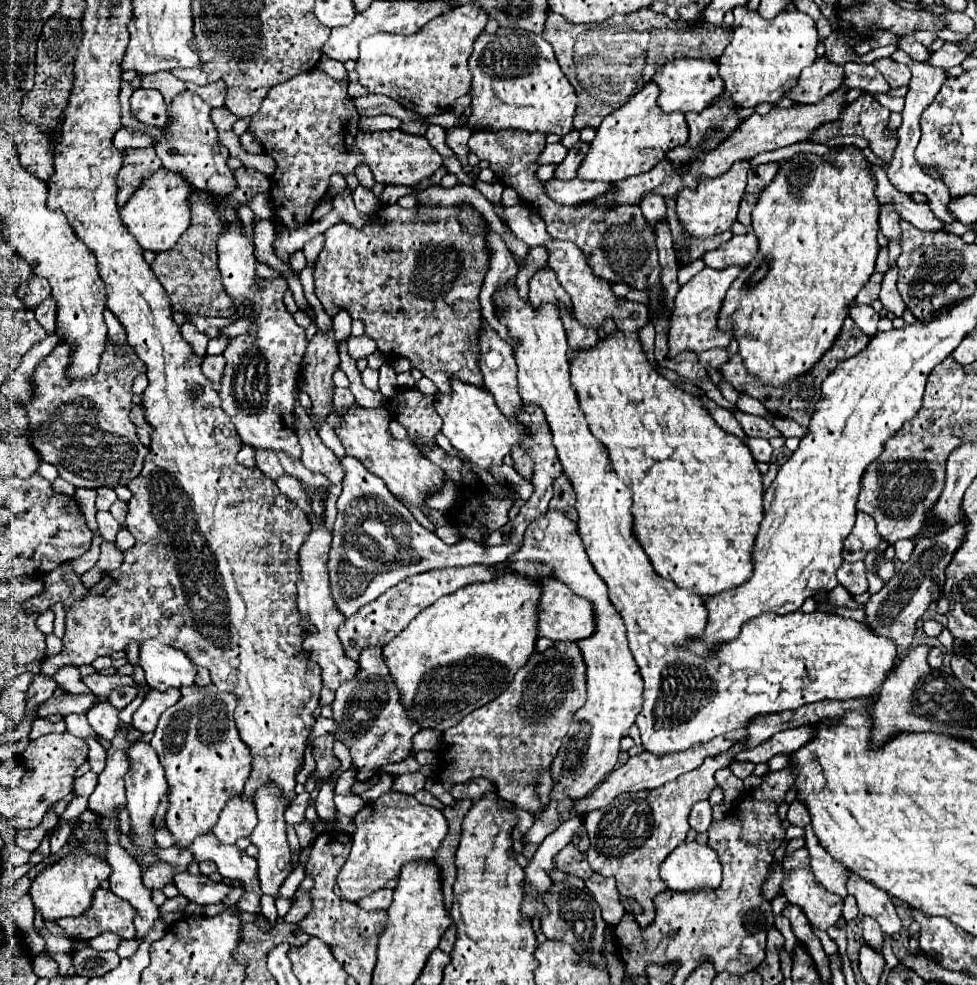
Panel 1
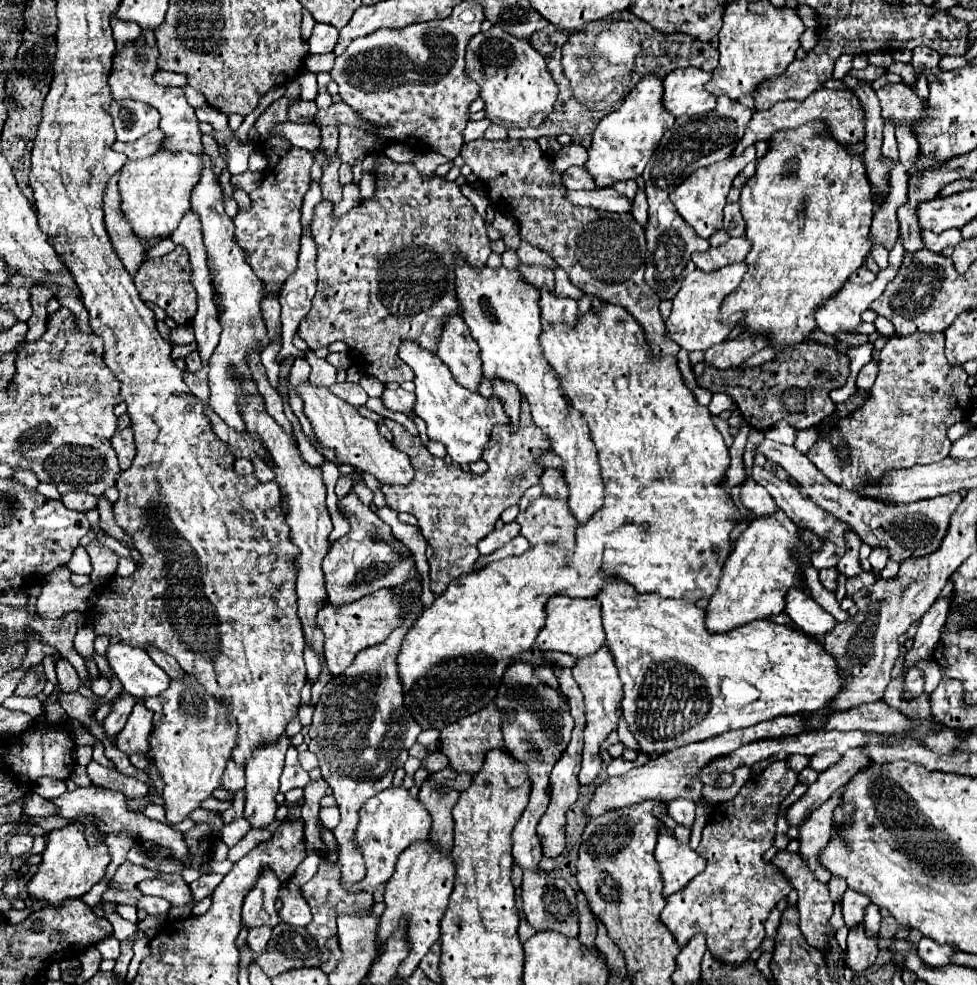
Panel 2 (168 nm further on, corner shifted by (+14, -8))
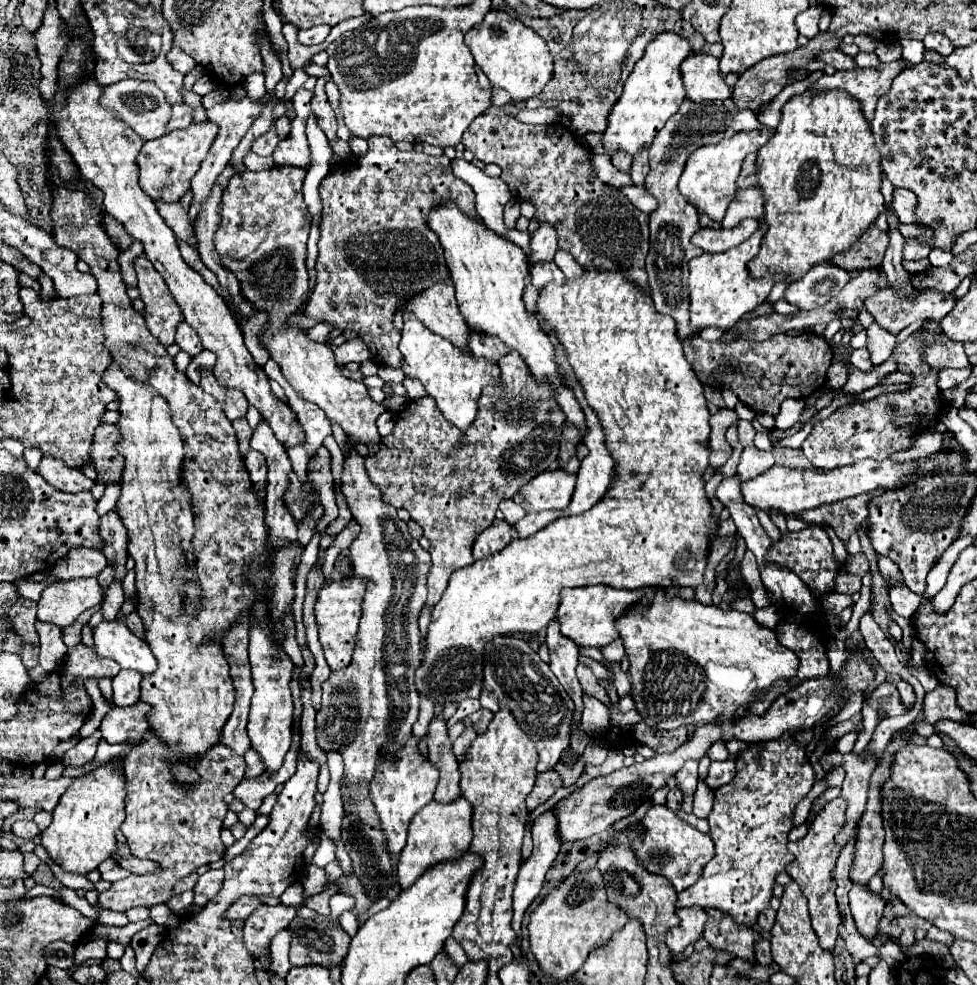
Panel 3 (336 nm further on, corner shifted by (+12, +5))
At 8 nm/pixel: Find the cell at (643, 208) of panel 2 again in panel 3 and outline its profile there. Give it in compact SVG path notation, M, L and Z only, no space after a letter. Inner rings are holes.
M648 149L640 151L638 155L634 155L634 163L632 163L632 169L630 169L632 183L634 185L644 185L646 173L648 173Z

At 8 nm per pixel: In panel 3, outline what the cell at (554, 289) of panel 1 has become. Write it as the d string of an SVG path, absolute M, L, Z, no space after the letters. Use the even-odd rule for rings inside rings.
M544 223L538 227L538 231L532 235L530 239L530 263L534 261L554 261L554 255L558 251L558 245L556 245L556 231Z

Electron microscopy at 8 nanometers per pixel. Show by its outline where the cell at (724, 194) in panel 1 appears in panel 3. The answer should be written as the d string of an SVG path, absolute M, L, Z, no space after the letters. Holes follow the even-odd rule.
M756 129L756 131L742 131L734 135L732 139L724 139L716 145L700 147L690 155L686 161L684 173L678 183L678 191L698 209L698 213L708 215L712 221L722 221L724 213L728 209L728 203L732 201L736 193L736 177L740 173L740 165L744 157L752 151L758 151L766 141L770 139L770 129Z

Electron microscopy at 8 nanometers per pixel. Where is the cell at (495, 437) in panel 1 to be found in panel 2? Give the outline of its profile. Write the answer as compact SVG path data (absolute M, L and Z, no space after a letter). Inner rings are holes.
M406 340L400 348L398 348L398 358L408 364L412 370L414 370L414 384L416 384L416 404L414 404L414 412L426 422L426 428L428 428L428 438L430 440L438 440L446 446L450 458L464 466L468 462L474 462L474 460L480 460L480 454L484 450L484 444L488 442L490 438L490 432L496 424L506 424L510 418L506 416L504 412L504 406L498 398L482 398L478 392L470 392L466 390L464 386L460 386L454 378L452 378L452 372L448 370L448 366L444 362L440 362L440 358L436 358L434 352L430 350L424 350L420 348L414 340Z

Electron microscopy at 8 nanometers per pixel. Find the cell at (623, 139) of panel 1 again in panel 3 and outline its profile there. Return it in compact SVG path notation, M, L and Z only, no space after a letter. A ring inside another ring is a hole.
M660 33L648 43L644 57L634 65L630 77L626 79L624 91L620 99L614 103L608 117L608 127L602 133L602 145L608 155L616 151L626 151L634 155L638 153L638 149L650 147L656 133L678 111L678 105L686 97L680 77L680 63L688 55L688 41L676 33Z

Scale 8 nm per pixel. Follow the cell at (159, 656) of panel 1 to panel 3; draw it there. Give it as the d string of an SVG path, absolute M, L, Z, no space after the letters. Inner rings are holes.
M102 621L92 635L96 653L114 659L122 669L134 669L142 675L150 675L158 667L148 643L138 639L124 623Z

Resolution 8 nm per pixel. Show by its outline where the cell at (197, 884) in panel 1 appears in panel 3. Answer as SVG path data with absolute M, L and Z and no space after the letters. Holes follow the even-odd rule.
M114 855L114 859L116 859L124 869L128 869L128 871L134 873L134 875L158 871L158 865L154 865L154 861L146 861L146 859L138 859L138 857L128 857L128 859L124 859L124 857L118 857L118 855Z

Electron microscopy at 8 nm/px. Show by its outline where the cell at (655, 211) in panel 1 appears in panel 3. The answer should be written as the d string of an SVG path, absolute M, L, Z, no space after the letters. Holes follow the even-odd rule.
M618 151L618 153L614 153L614 157L612 157L612 165L614 165L616 169L622 169L622 173L630 173L632 157L630 157L628 153L624 153L624 151Z

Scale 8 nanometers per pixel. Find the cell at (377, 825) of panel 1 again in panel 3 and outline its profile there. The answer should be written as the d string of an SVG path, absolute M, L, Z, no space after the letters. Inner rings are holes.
M410 737L410 741L398 751L398 761L394 763L378 763L376 775L370 781L370 799L380 817L380 825L386 835L386 853L398 855L406 845L406 833L412 817L434 799L434 789L438 783L438 771L426 761L418 751L418 739Z

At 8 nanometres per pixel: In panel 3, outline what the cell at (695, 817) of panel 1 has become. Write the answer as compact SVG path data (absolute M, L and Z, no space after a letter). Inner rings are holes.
M688 761L678 773L676 773L676 787L682 791L682 795L694 795L698 785L698 763Z

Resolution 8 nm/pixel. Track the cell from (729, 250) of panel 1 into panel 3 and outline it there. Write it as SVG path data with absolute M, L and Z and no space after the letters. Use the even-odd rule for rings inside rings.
M748 219L748 221L740 221L732 229L700 229L692 237L692 243L706 253L722 253L746 241L752 233L758 231L758 227L760 227L758 219Z

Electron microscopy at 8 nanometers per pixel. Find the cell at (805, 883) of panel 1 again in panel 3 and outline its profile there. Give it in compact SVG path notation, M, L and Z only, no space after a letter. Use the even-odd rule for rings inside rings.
M842 797L832 799L822 811L820 815L812 821L808 833L796 841L796 843L788 843L788 851L796 857L788 867L788 875L802 887L808 903L810 903L810 919L812 919L812 927L820 939L820 945L824 949L832 949L838 937L838 925L840 925L840 911L836 907L836 897L834 897L834 865L838 859L838 851L834 845L834 835L842 829L844 825L844 811L846 811L846 801L842 801Z

